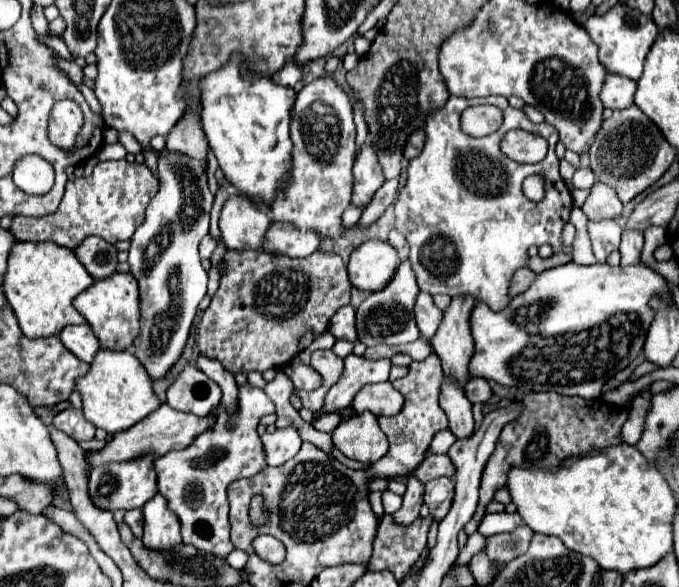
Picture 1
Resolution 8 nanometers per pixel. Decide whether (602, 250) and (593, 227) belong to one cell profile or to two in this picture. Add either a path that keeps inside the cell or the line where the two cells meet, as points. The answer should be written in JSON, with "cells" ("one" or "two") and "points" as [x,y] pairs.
{"cells":"one","points":[[598,239]]}

